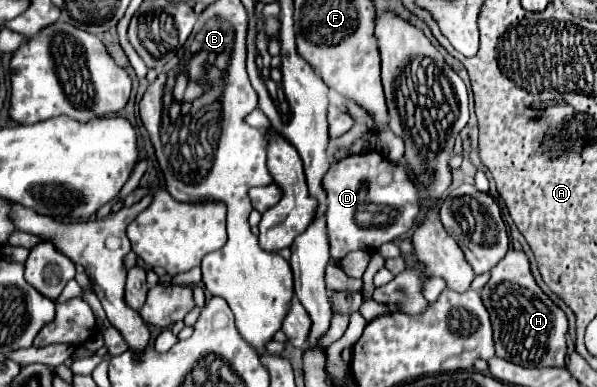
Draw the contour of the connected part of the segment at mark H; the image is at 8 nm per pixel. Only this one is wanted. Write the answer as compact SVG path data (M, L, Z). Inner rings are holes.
M509 250L507 256L503 258L503 262L499 262L493 270L491 270L491 280L487 282L487 286L481 292L483 296L483 304L487 306L489 314L491 314L491 322L493 322L493 338L495 338L495 352L499 358L503 360L511 360L513 364L523 364L523 366L563 366L565 364L565 356L567 356L567 314L537 286L531 268L529 268L529 260L523 252L517 250Z

